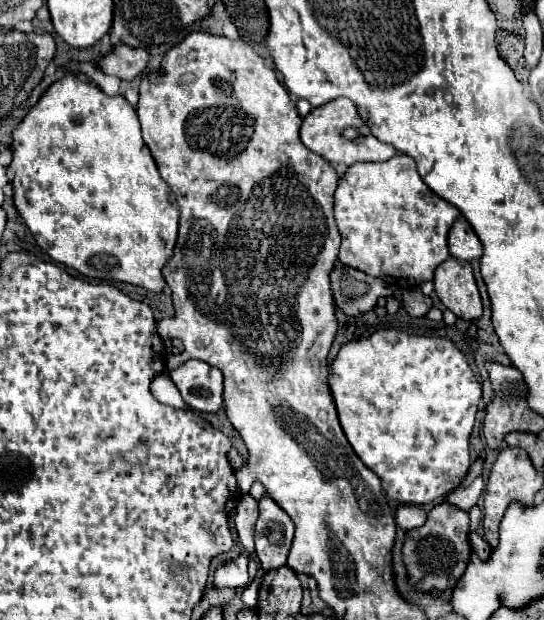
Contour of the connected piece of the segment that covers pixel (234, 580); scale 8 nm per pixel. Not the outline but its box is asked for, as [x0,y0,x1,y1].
[215,554,249,588]

